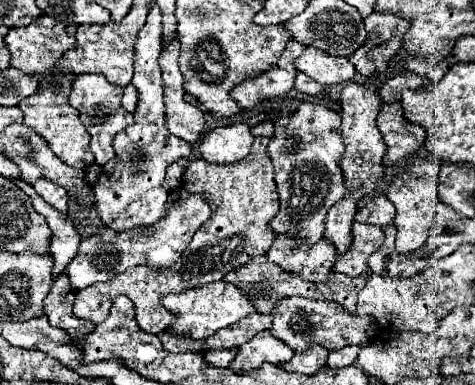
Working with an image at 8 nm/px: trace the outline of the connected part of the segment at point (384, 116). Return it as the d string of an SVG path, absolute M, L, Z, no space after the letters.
M400 102L382 104L380 114L376 118L376 126L386 142L384 164L402 162L406 156L416 154L416 150L424 144L426 132L404 118Z

